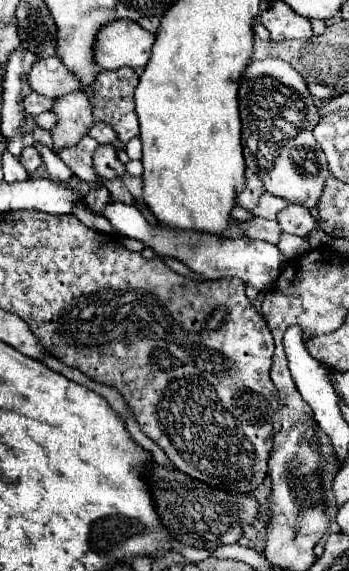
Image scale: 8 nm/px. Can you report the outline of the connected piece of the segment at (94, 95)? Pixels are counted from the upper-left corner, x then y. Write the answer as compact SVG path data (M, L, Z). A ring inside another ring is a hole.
M121 68L121 70L103 70L97 74L95 84L91 84L91 106L93 106L93 120L101 120L111 124L115 130L117 138L127 144L131 138L139 136L139 124L137 124L137 114L135 114L135 104L133 104L133 92L137 88L139 76L135 74L133 68Z

